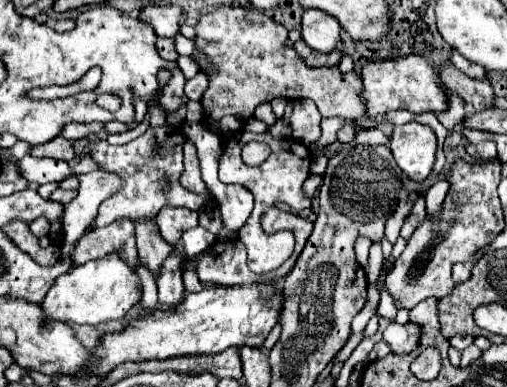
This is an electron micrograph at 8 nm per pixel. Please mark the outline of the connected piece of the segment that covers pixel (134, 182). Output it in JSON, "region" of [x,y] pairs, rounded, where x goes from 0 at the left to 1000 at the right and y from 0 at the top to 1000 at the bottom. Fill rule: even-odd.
{"region":[[[323,318],[316,328],[292,328],[284,349],[272,359],[256,364],[252,375],[225,380],[209,359],[189,359],[178,375],[174,401],[193,421],[201,442],[229,447],[241,468],[245,483],[241,494],[225,499],[221,509],[205,514],[197,525],[193,556],[181,576],[181,592],[189,587],[209,587],[221,571],[237,561],[252,561],[260,571],[268,566],[304,566],[320,535],[367,535],[381,545],[391,545],[398,535],[398,512],[381,496],[371,494],[359,478],[351,478],[351,457],[363,442],[361,424],[361,372],[367,367],[359,333]],[[323,473],[331,473],[331,499],[323,499]]]}

